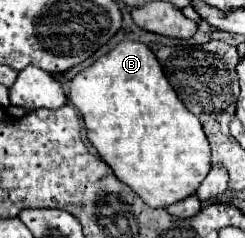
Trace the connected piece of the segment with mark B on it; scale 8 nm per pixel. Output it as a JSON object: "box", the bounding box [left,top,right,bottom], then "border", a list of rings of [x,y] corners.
{"box":[70,41,210,207],"border":[[[122,41],[108,55],[78,73],[70,83],[70,101],[82,113],[88,141],[108,163],[114,175],[126,183],[148,207],[168,207],[196,193],[210,171],[210,145],[202,131],[202,123],[180,103],[176,91],[168,83],[154,51],[144,43]]]}

